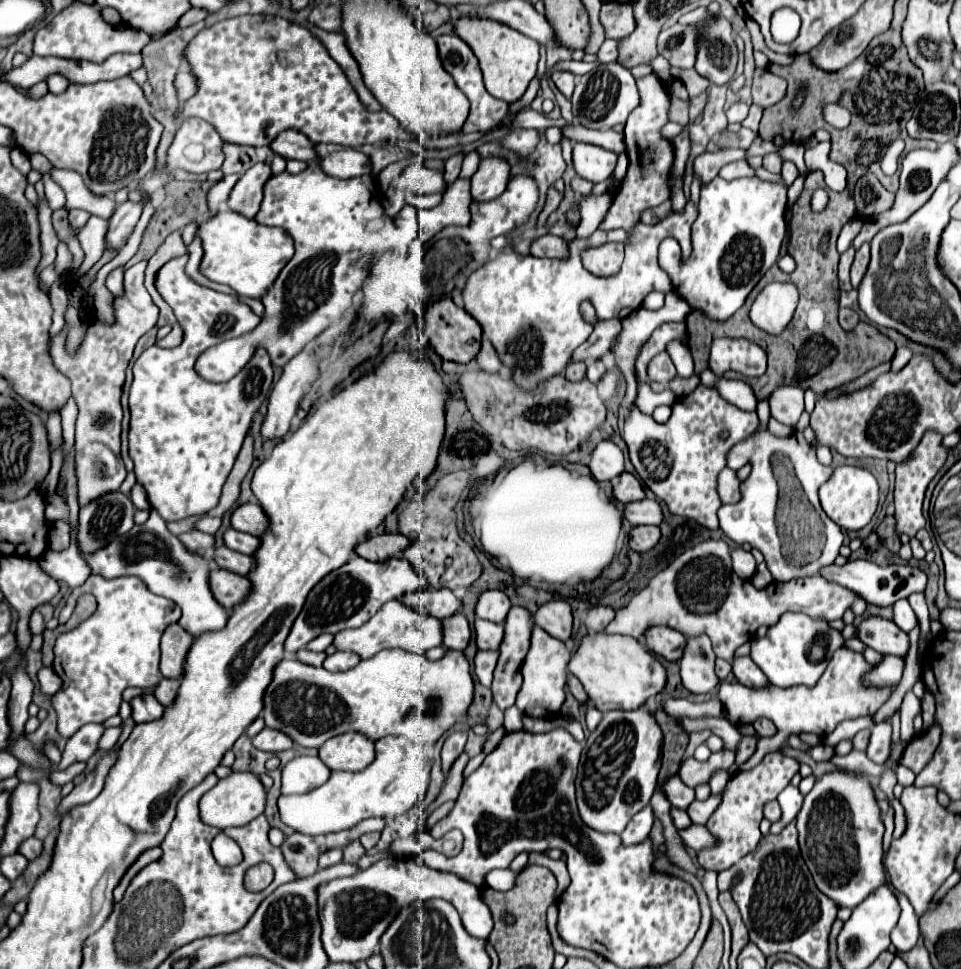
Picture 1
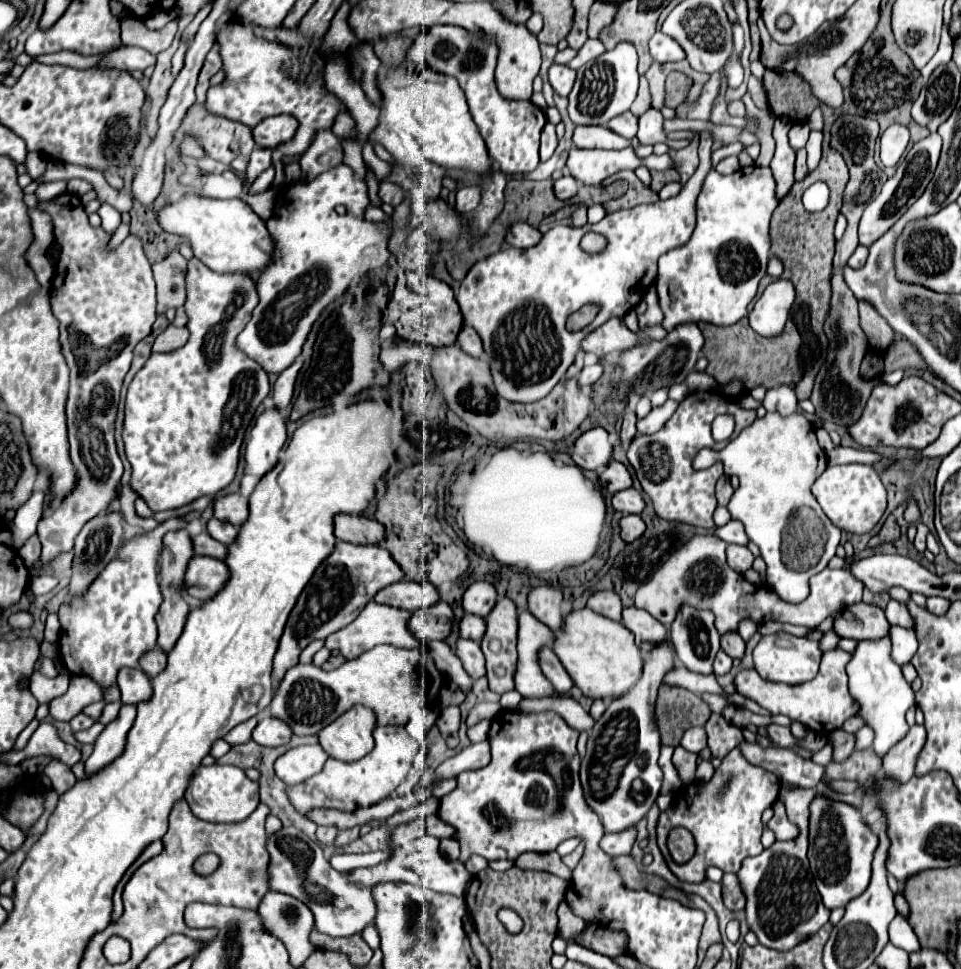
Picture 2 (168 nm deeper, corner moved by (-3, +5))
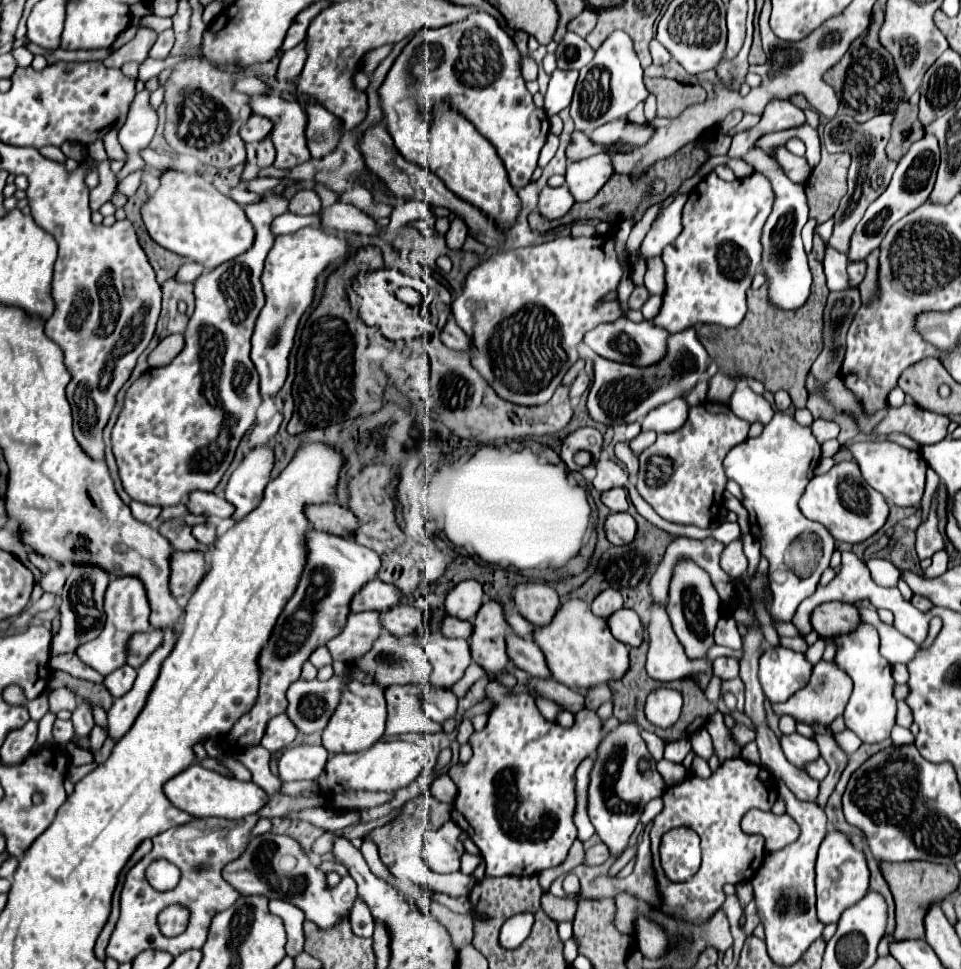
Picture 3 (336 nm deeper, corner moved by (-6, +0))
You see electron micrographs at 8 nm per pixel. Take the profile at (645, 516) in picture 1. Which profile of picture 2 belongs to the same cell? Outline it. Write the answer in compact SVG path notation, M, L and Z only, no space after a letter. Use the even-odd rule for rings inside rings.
M633 487L615 493L611 503L613 503L613 509L621 511L623 515L629 515L629 513L637 513L639 515L643 511L643 507L645 507L645 501L643 501L641 493L635 491Z

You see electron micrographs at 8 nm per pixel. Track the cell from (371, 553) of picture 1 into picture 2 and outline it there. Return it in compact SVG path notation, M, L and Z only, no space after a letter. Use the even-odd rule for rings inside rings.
M337 513L333 517L333 529L337 539L347 543L359 543L359 545L375 545L385 535L383 527L375 523L375 519L369 519L365 515Z

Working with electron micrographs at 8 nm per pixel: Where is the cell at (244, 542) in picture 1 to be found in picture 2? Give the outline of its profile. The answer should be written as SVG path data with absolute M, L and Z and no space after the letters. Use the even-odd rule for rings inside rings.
M215 517L207 521L207 533L223 545L227 545L227 543L231 543L231 539L235 539L235 531L237 531L237 527L233 527L231 523L223 523Z

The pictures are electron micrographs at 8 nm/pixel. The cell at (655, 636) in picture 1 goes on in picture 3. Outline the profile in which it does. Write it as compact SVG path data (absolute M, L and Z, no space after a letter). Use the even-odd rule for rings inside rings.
M628 608L614 612L608 618L608 626L610 626L614 638L628 644L630 648L638 648L638 644L642 644L642 640L648 638L648 628L642 624L640 616Z

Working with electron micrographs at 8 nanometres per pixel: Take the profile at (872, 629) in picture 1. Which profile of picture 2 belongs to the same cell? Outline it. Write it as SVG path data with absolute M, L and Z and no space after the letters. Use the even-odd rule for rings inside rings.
M863 601L845 607L843 611L833 615L833 631L839 637L849 639L879 639L887 635L887 619L883 609L877 605L867 605Z

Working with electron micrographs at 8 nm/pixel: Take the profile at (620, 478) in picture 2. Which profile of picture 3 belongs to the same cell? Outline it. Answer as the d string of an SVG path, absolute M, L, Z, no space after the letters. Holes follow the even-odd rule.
M600 460L596 464L596 470L598 470L598 474L592 480L592 486L600 492L606 492L610 488L624 488L628 482L626 472L612 460Z

